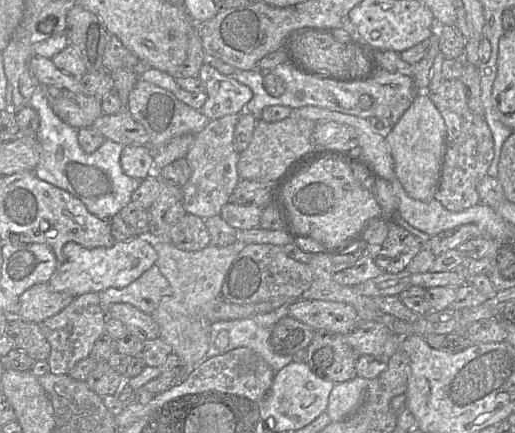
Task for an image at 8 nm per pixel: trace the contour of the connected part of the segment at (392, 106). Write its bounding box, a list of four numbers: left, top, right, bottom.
[231,61,417,130]

